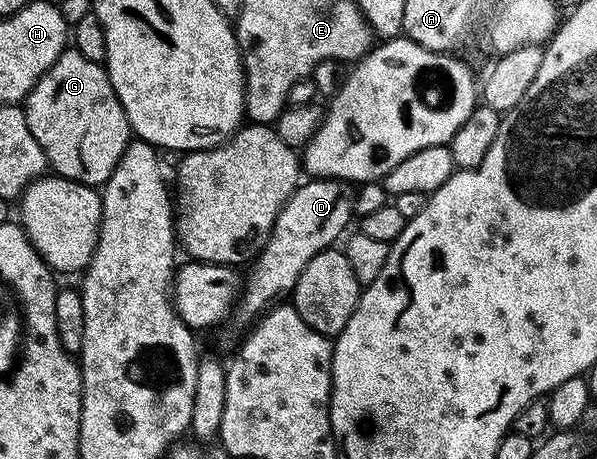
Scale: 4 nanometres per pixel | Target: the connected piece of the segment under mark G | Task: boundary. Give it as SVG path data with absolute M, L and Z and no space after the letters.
M65 49L36 82L23 108L30 133L42 145L55 174L99 188L114 173L129 143L130 128L108 72L101 64L82 57L80 51Z

